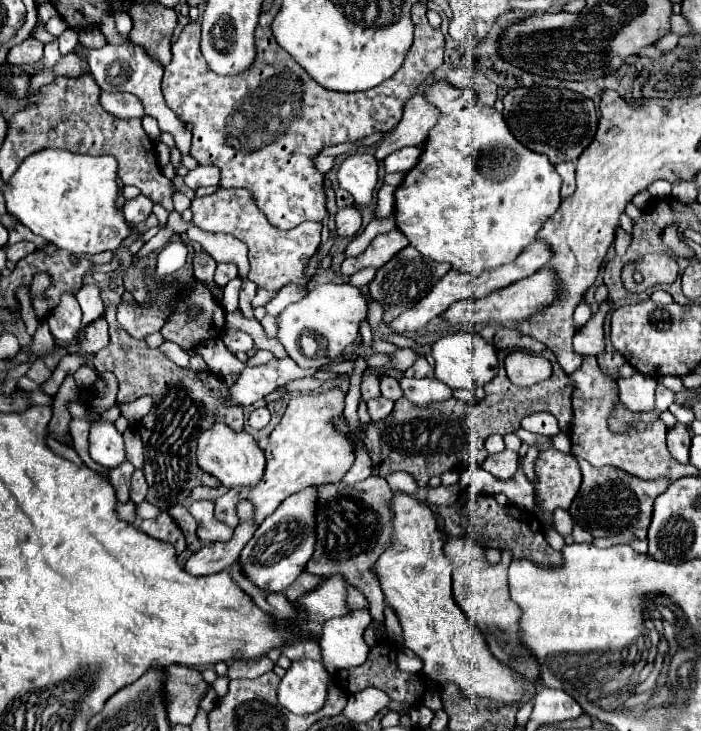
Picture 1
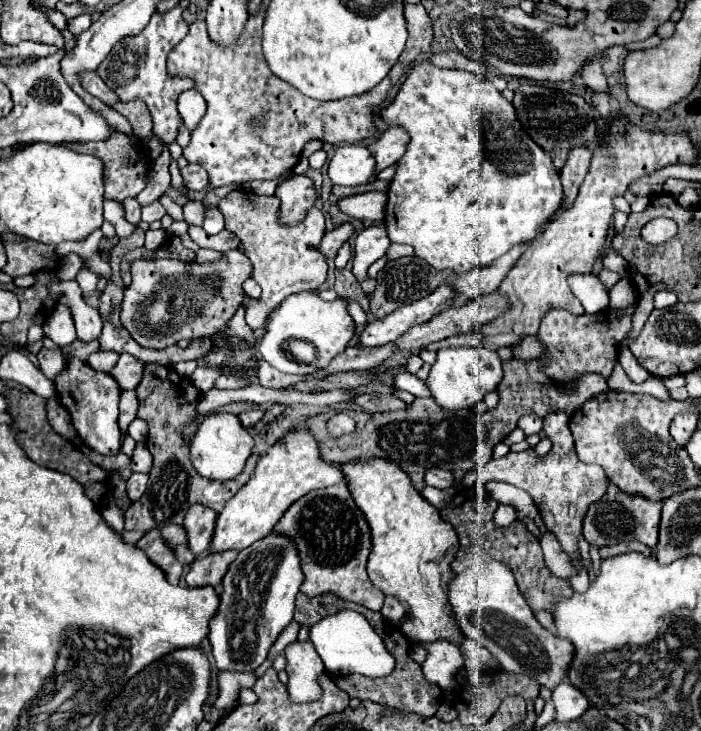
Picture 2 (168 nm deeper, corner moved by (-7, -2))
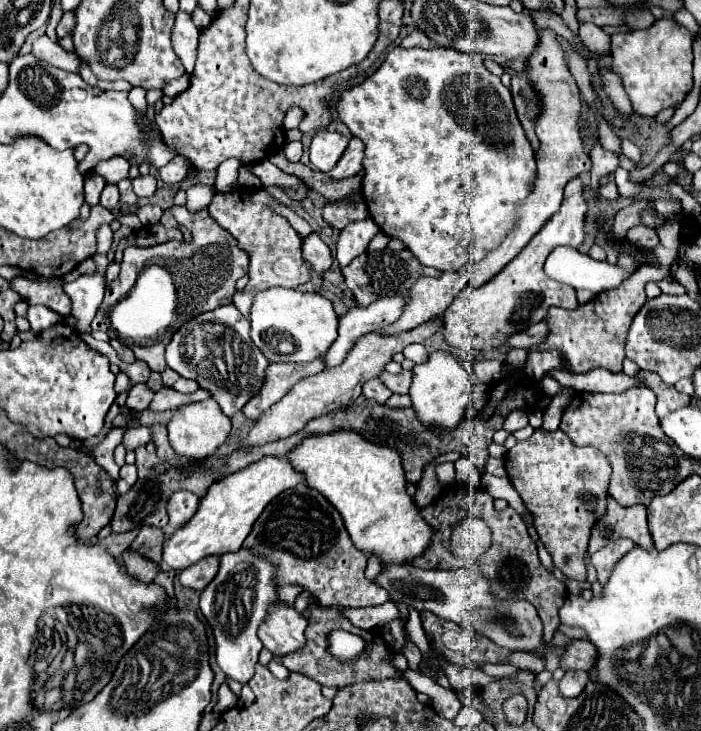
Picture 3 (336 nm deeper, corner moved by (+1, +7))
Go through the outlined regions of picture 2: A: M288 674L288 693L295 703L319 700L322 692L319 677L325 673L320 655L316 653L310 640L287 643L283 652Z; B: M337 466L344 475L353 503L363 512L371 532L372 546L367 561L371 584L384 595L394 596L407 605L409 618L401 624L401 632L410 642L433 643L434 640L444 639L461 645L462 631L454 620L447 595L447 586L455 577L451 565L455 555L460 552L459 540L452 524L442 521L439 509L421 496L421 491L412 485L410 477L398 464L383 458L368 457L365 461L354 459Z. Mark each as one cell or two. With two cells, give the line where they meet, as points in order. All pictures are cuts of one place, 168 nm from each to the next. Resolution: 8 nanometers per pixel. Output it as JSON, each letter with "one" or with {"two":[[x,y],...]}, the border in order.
{"A":"one","B":"one"}

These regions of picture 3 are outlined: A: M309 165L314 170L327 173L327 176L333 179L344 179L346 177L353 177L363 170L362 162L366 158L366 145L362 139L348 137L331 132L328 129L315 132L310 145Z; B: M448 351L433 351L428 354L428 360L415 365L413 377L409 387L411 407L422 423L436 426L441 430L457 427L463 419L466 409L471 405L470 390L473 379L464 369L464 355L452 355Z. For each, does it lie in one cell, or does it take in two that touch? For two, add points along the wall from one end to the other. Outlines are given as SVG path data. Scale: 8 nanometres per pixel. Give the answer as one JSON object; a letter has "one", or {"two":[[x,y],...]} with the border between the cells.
{"A":{"two":[[349,139],[347,149],[333,168],[326,172]]},"B":"one"}

